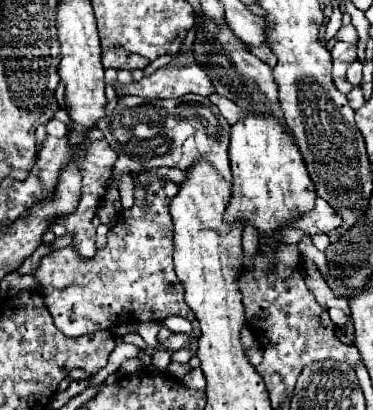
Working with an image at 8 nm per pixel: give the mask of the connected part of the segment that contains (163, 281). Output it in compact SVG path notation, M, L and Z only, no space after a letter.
M154 180L146 188L136 186L134 208L120 212L118 222L108 232L106 248L96 250L96 256L92 260L78 258L72 246L54 250L52 254L42 258L40 268L36 270L34 276L38 282L42 282L44 302L48 304L54 324L58 326L58 330L62 330L62 334L76 338L76 336L92 334L96 330L108 330L112 326L126 324L126 322L162 322L164 318L174 316L174 314L188 318L190 322L194 320L194 312L184 302L184 290L172 266L174 224L168 212L170 196L166 192L176 192L176 186L170 182L162 182L162 180Z

